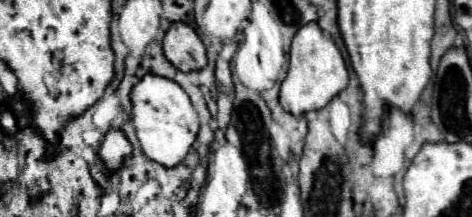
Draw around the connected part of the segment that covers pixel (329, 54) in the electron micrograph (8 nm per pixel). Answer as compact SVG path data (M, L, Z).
M309 22L307 26L303 26L295 34L291 44L291 64L279 94L281 106L295 116L305 114L309 110L321 110L331 102L331 98L335 98L341 90L347 88L347 82L349 82L349 76L347 76L345 60L339 48L335 46L335 42L331 40L331 36L325 34L317 26L317 22Z

